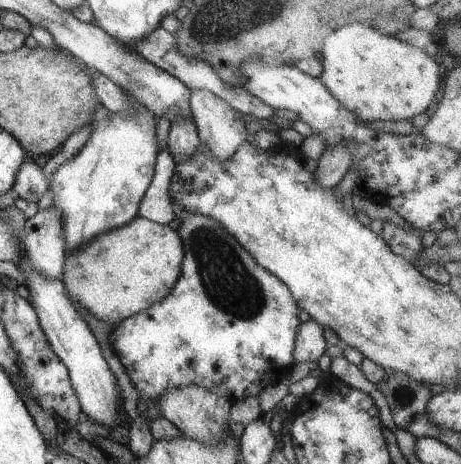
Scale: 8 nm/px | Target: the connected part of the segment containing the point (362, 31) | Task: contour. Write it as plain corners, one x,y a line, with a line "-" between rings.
361,23
327,35
321,65
321,83
345,109
363,121
411,120
429,113
439,98
441,71
433,56

